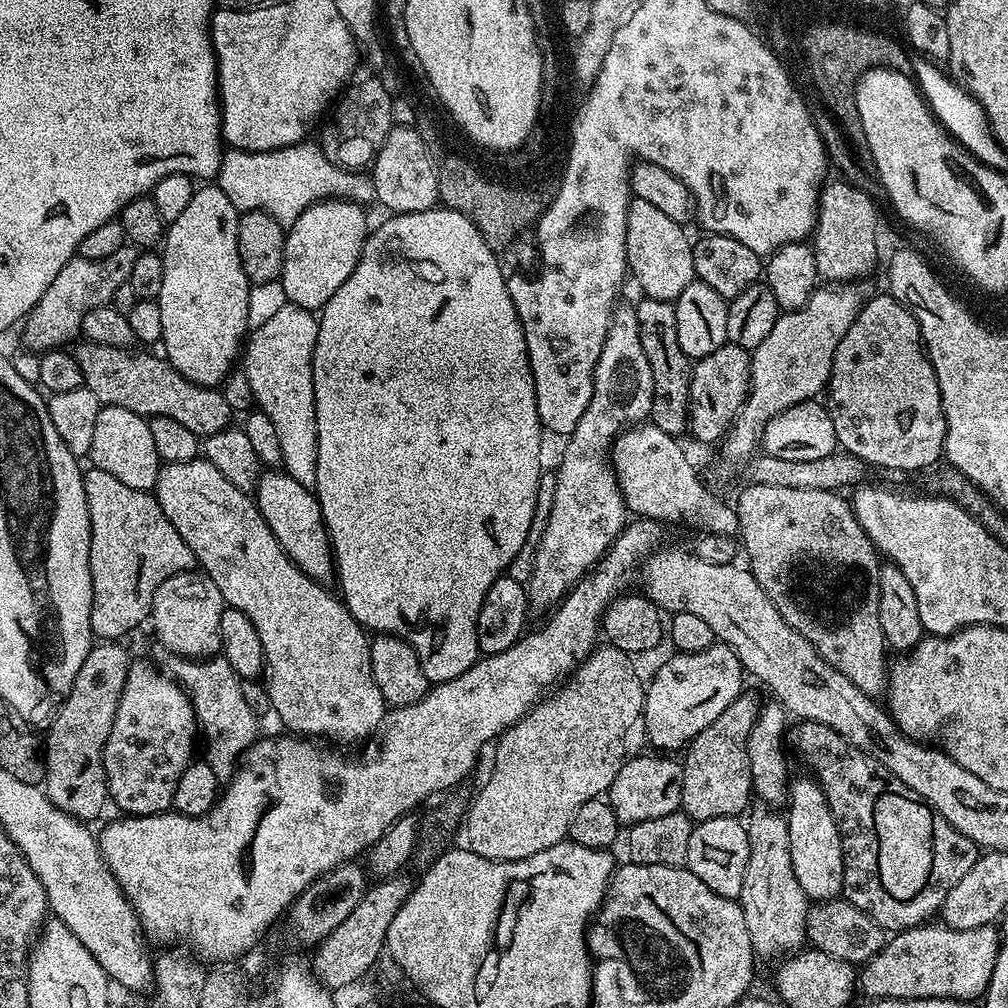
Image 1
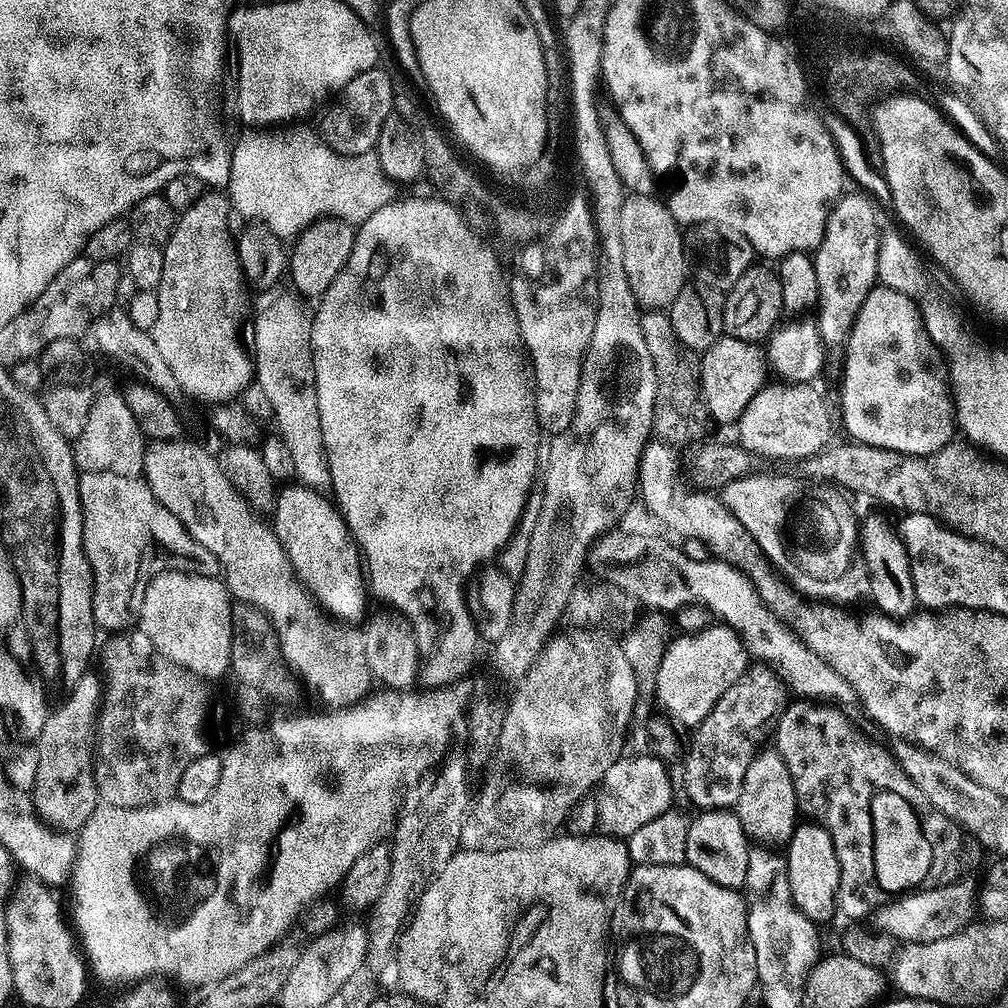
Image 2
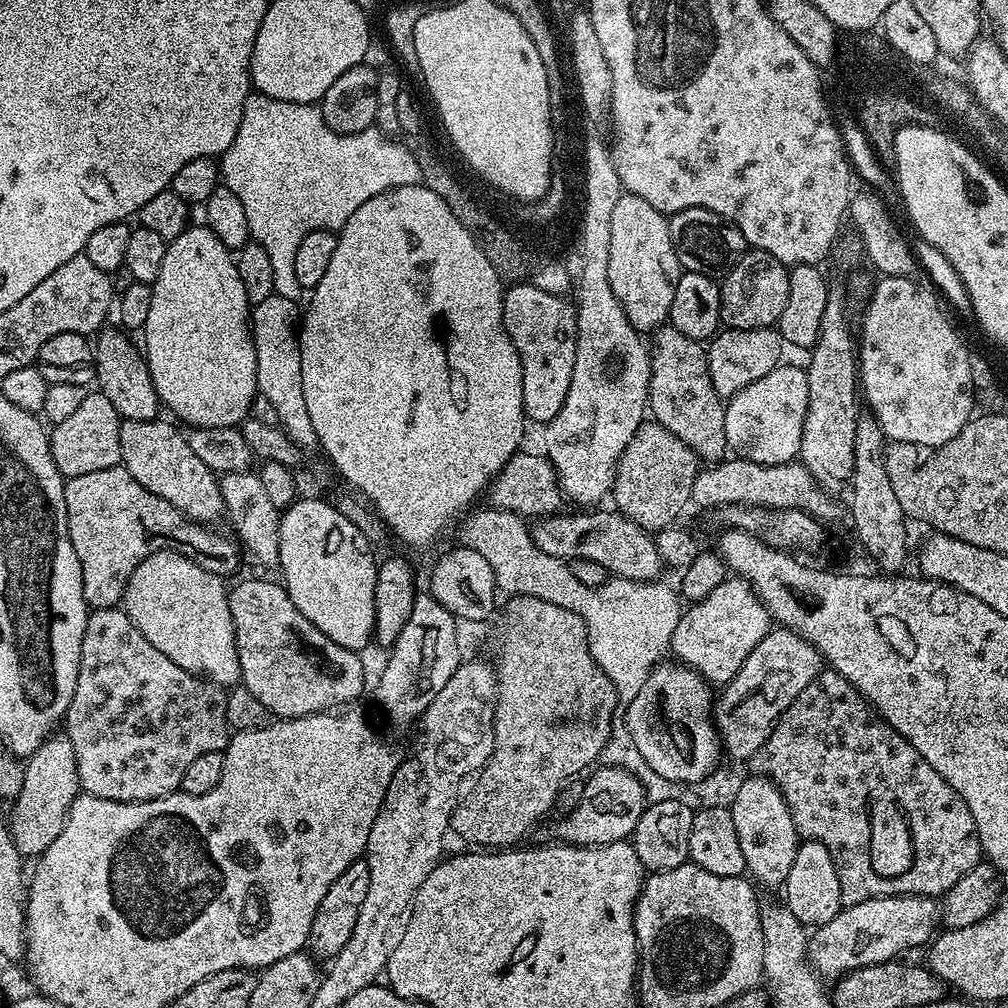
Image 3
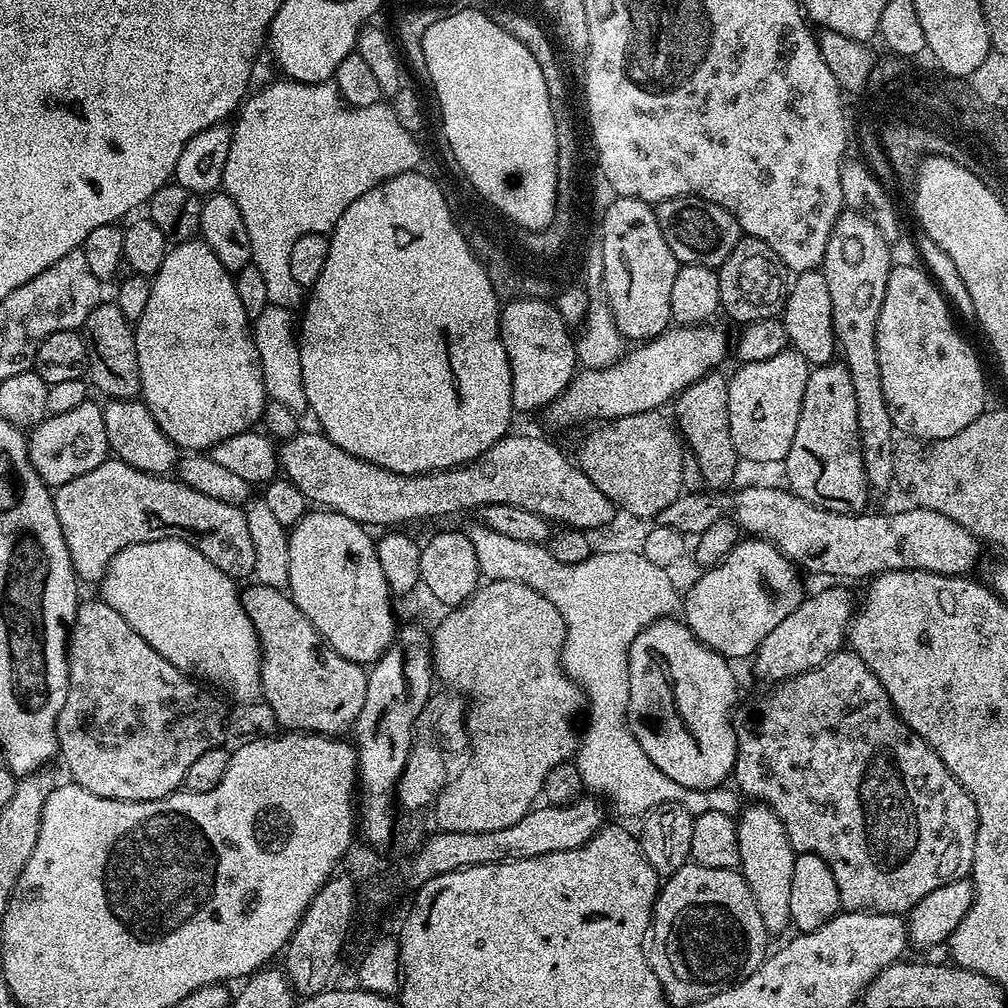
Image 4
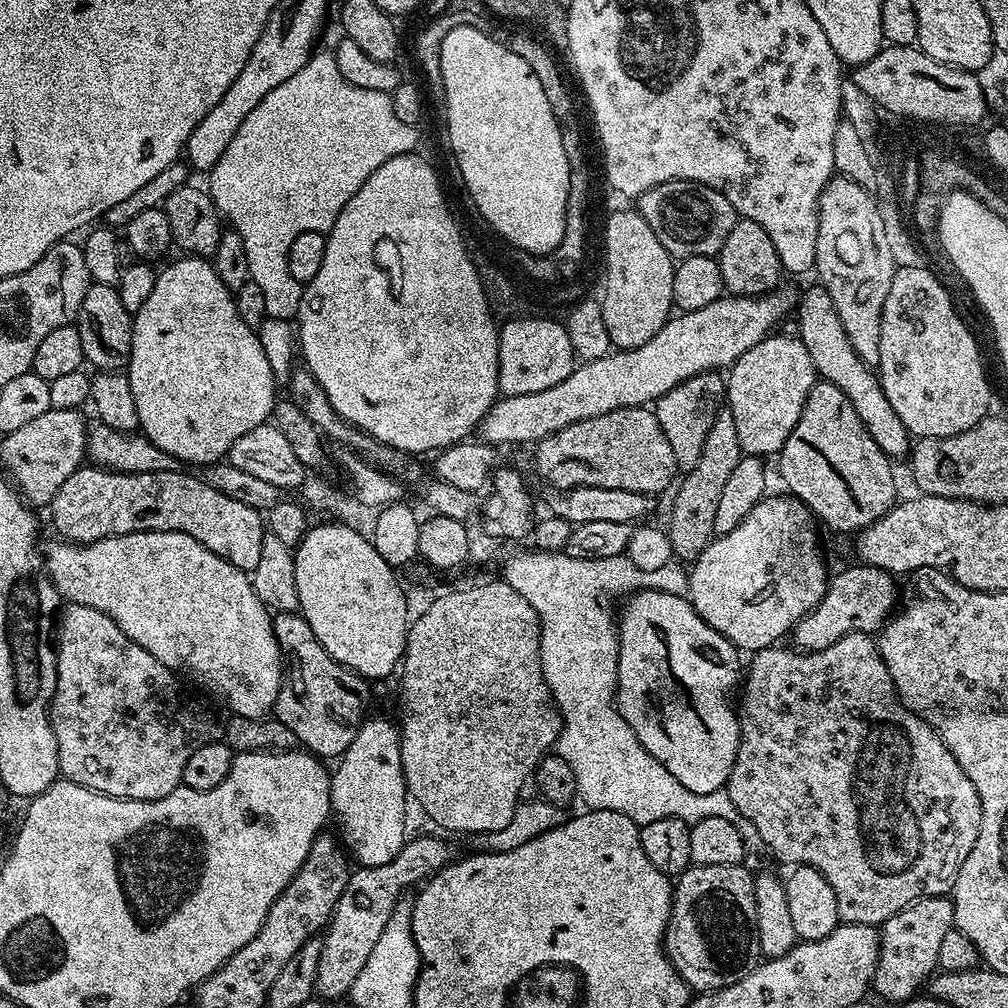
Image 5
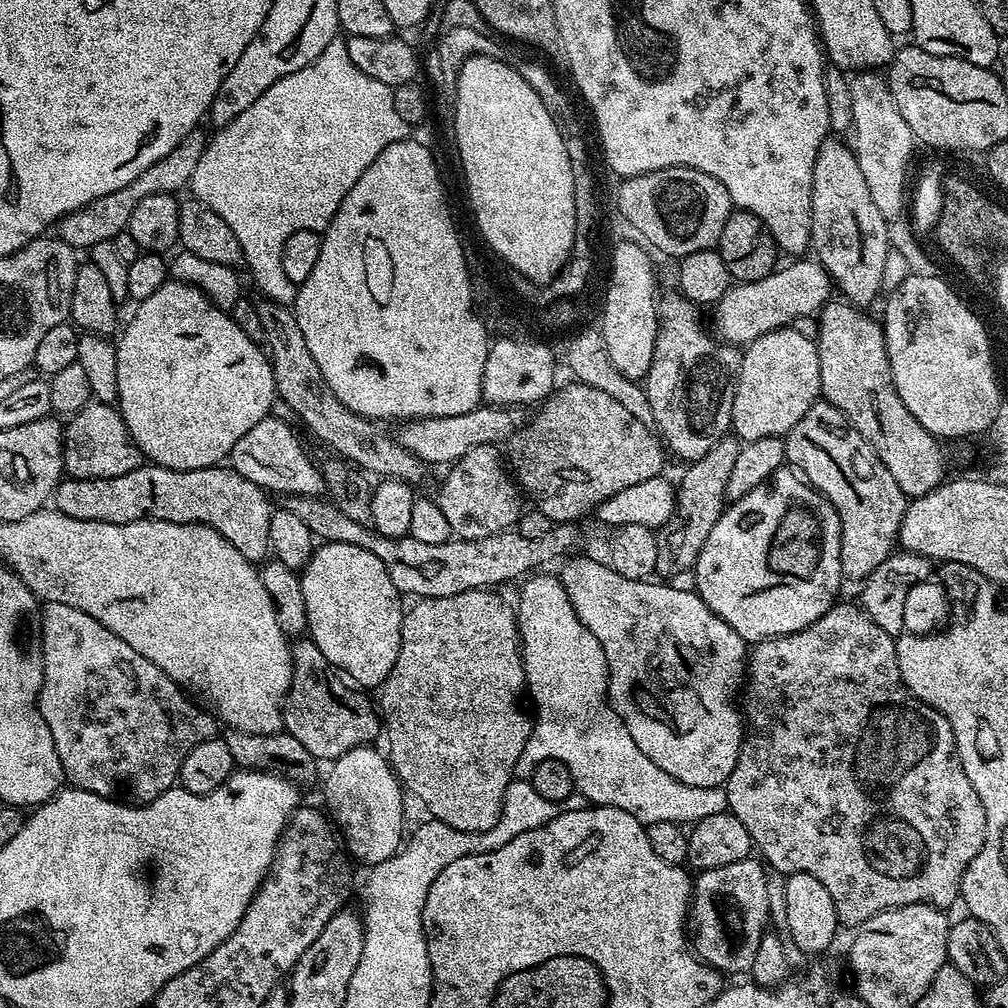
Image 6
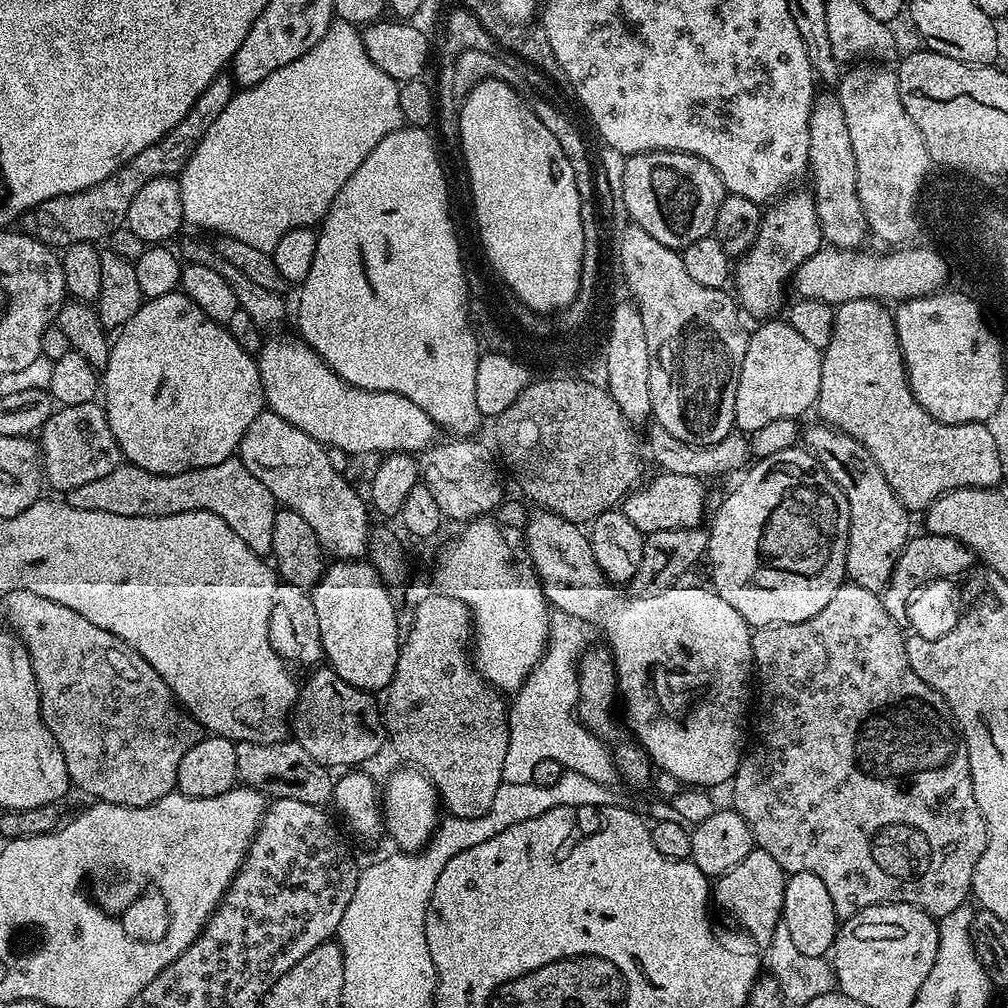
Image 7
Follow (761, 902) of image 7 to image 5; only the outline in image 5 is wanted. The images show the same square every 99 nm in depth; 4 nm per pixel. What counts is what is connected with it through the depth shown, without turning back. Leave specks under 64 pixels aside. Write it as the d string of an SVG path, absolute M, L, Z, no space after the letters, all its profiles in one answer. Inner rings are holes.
M698 864L681 872L674 884L664 950L680 969L689 989L700 994L736 984L755 970L762 957L758 947L753 869L744 864Z

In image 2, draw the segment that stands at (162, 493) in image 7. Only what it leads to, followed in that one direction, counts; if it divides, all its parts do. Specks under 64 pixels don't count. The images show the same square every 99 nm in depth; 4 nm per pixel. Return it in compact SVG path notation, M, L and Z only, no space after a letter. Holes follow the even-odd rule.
M80 472L78 476L78 494L80 495L80 510L82 512L82 542L84 543L84 553L88 559L88 565L92 571L92 617L97 629L112 628L108 630L120 630L131 625L128 624L131 620L133 623L134 605L137 603L138 594L143 593L150 577L157 571L156 560L162 559L163 556L169 556L176 563L173 565L179 566L185 572L198 572L201 576L216 576L221 571L216 556L210 554L210 550L206 550L206 546L202 546L202 542L198 542L192 537L186 530L186 526L182 526L182 522L178 522L178 518L174 518L174 514L170 514L170 510L166 510L166 506L162 506L162 502L158 502L158 498L154 498L154 494L148 489L148 485L144 483L143 479L114 474L113 472Z

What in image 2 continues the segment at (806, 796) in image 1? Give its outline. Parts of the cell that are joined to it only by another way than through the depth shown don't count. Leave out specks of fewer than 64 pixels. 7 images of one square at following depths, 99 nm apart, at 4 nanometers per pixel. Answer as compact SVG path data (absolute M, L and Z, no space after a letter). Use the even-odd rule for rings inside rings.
M819 822L797 823L786 845L786 859L794 907L802 910L802 914L806 914L806 918L810 918L816 925L824 926L832 915L837 915L836 895L840 885L838 854L834 854L834 842L830 842L830 834L824 825Z

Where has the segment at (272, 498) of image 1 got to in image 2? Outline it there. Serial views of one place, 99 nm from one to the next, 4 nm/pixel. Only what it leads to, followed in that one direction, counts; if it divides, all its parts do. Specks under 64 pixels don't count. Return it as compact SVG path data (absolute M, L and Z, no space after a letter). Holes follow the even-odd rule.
M292 482L277 491L276 506L271 516L271 527L309 596L337 621L363 621L366 616L366 572L362 567L362 553L335 503L325 493Z

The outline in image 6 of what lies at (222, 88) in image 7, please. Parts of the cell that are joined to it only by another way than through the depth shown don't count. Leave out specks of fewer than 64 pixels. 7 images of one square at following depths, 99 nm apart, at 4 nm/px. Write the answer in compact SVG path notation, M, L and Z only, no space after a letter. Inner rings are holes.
M197 130L186 134L182 138L182 142L178 142L178 146L174 146L174 150L170 150L166 154L166 158L154 162L154 166L150 166L150 170L142 170L142 174L128 179L126 186L122 186L122 190L114 190L114 194L106 194L61 217L58 221L59 239L64 240L71 248L77 250L83 250L83 248L91 250L98 242L115 241L116 235L127 229L130 214L134 214L134 206L138 206L138 202L142 202L142 198L150 198L150 194L166 194L167 192L180 194L183 188L185 191L191 185L194 169L197 168L198 161L202 159L204 153L206 136L203 136L202 133L203 131Z

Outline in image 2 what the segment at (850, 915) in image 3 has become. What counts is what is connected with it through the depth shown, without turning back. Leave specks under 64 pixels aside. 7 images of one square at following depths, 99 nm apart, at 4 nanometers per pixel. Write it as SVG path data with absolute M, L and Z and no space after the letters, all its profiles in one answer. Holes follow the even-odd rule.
M961 878L950 884L928 886L923 890L912 890L899 898L892 898L885 908L876 912L876 924L881 933L897 942L921 944L931 940L948 938L958 930L965 928L973 919L974 884L967 878Z

